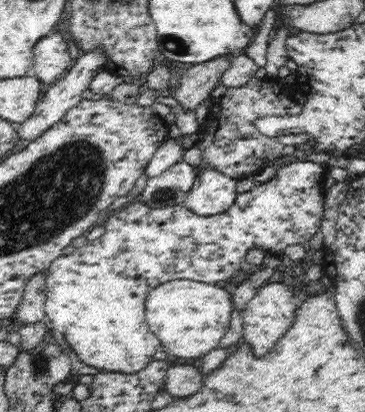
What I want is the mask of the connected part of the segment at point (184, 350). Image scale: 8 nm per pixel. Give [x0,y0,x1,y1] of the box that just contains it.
[145,279,231,359]

